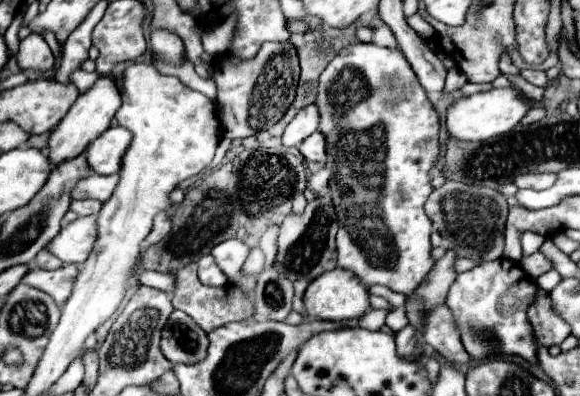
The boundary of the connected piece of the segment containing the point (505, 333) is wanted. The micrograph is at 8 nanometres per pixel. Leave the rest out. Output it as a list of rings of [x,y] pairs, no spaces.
[[[510,259],[482,263],[460,273],[448,291],[446,305],[454,311],[466,351],[474,359],[488,355],[520,355],[536,363],[536,345],[530,337],[532,327],[526,319],[526,307],[532,303],[534,293],[536,287],[520,263]]]

